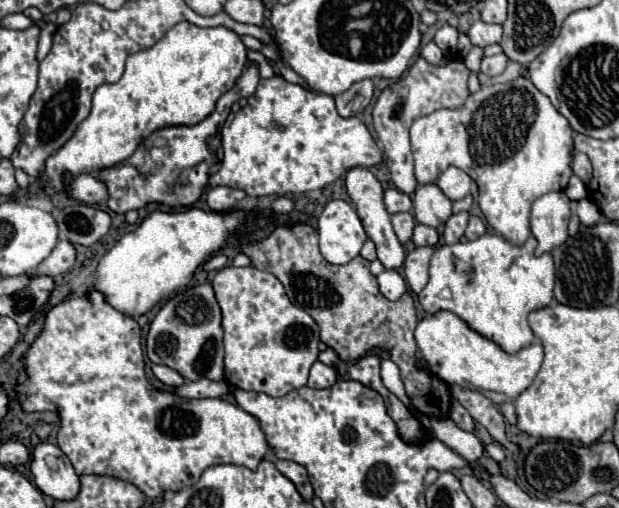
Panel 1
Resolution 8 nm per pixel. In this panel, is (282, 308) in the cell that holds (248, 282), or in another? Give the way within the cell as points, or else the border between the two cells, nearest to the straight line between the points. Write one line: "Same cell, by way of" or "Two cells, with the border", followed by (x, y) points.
Same cell, by way of (275, 298)

